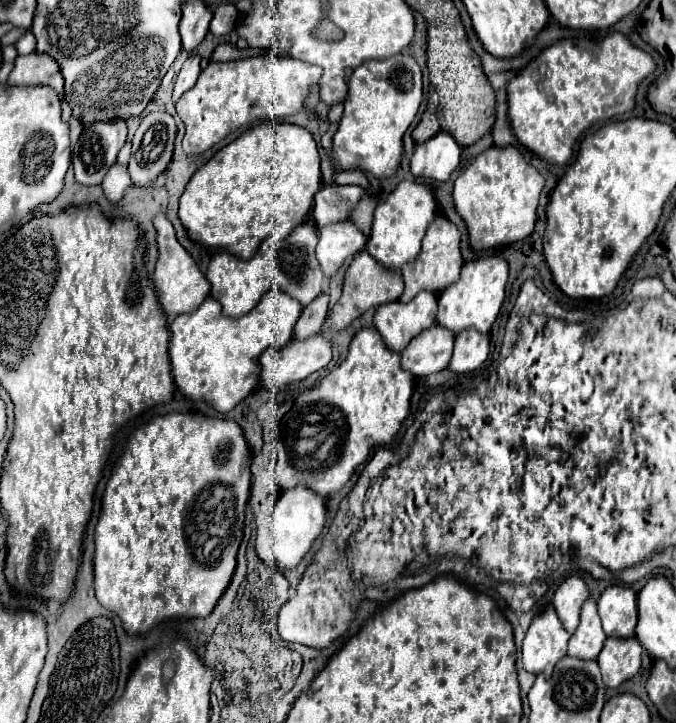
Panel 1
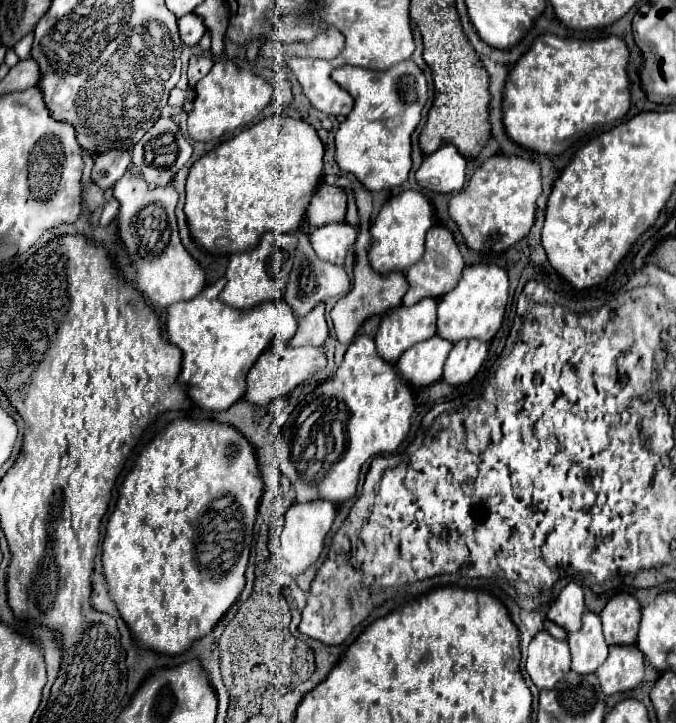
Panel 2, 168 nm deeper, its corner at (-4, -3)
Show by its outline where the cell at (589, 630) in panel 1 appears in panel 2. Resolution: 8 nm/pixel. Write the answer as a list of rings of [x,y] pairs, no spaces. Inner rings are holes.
[[[584,612],[582,628],[574,634],[568,634],[572,670],[578,674],[592,674],[608,656],[608,644],[602,634],[602,622],[598,614]]]

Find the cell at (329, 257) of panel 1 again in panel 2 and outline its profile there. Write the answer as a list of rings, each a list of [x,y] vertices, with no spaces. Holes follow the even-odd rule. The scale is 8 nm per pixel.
[[[346,222],[340,224],[326,224],[314,228],[310,234],[310,242],[318,258],[332,264],[344,264],[348,250],[354,246],[358,238],[358,228]]]

